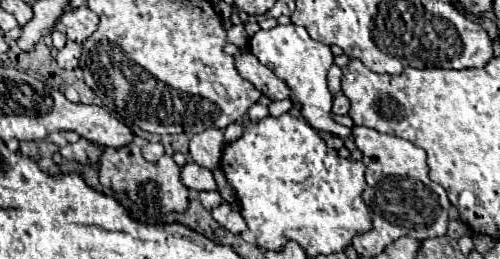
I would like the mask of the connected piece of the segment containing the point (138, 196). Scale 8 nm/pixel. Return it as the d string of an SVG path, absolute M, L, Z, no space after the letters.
M124 146L118 150L104 150L100 158L100 184L106 190L124 194L132 208L130 216L142 224L158 224L160 216L184 212L188 208L188 188L180 180L180 166L172 156L162 156L158 162L146 162L138 146Z

